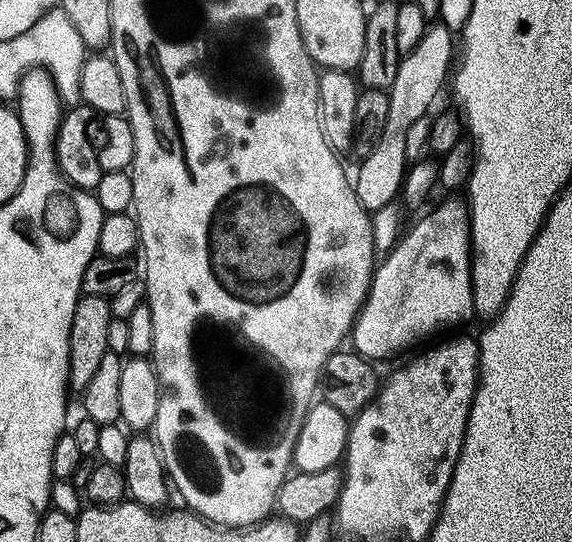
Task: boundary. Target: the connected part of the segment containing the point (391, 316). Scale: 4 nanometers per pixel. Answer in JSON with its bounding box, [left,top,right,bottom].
[351,198,474,362]

